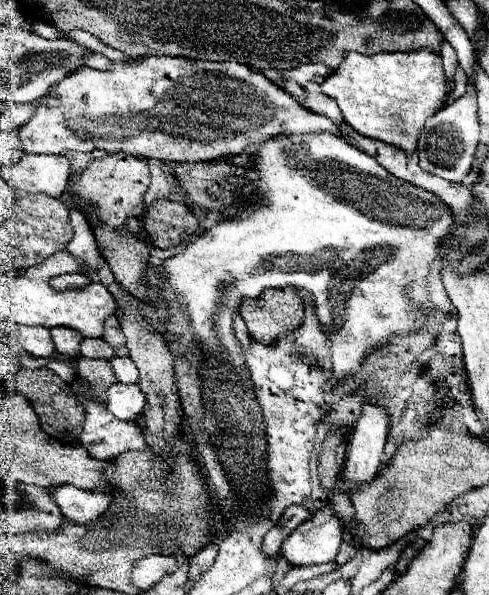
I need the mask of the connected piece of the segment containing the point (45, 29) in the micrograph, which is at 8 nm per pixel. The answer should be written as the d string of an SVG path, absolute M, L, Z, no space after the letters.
M36 24L36 26L34 26L34 32L40 34L40 36L44 36L44 38L48 38L48 40L56 40L56 38L62 36L62 32L58 32L58 30L56 30L54 26L50 26L50 24Z

